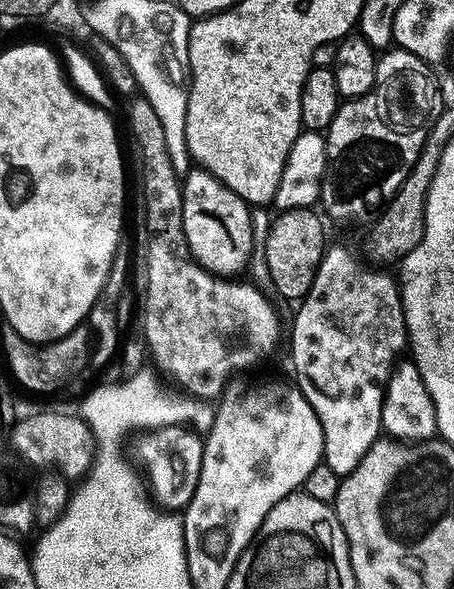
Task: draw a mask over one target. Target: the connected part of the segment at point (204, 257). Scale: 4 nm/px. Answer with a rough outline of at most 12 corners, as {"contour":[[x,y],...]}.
{"contour":[[203,167],[181,183],[191,255],[242,273],[251,208]]}

